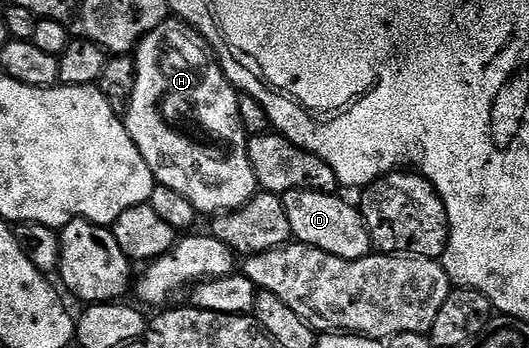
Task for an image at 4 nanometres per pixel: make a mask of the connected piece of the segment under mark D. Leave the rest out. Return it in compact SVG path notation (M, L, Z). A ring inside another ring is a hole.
M293 189L281 194L281 198L295 242L311 245L320 251L328 251L328 255L336 255L340 259L371 256L370 234L366 232L362 214L355 206L353 209L348 202L341 201L341 196L307 189Z

